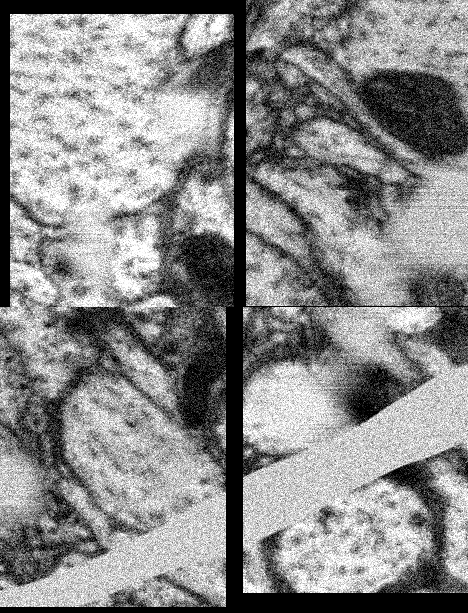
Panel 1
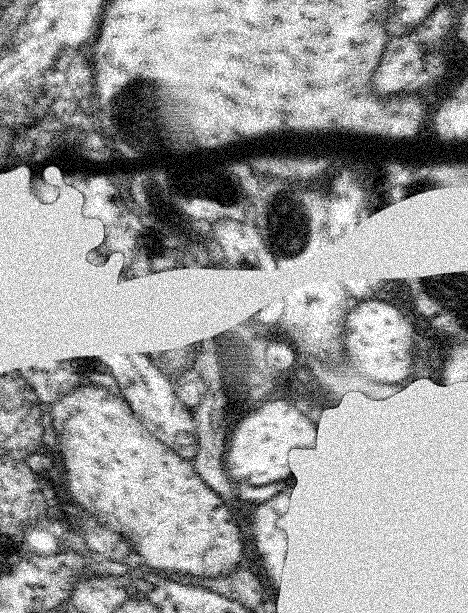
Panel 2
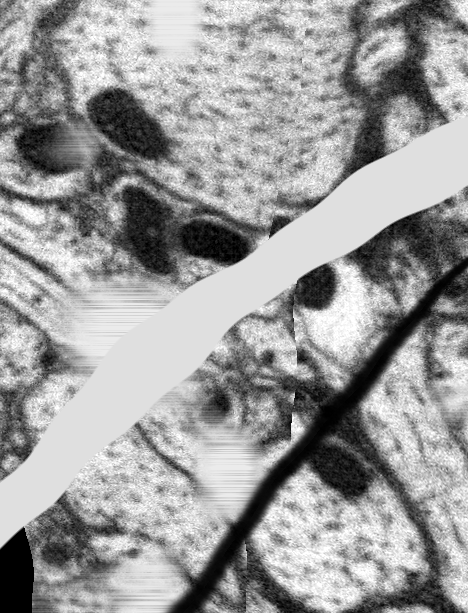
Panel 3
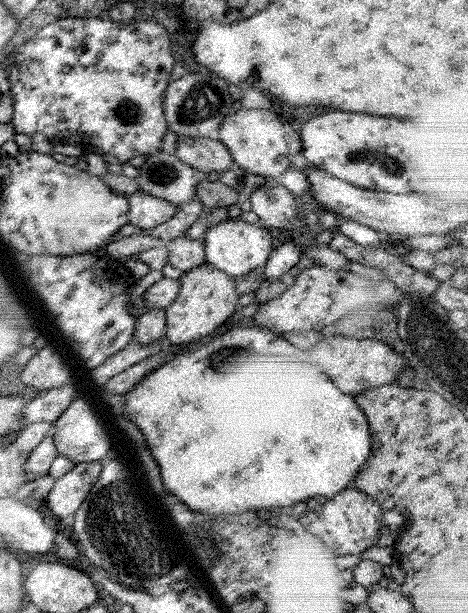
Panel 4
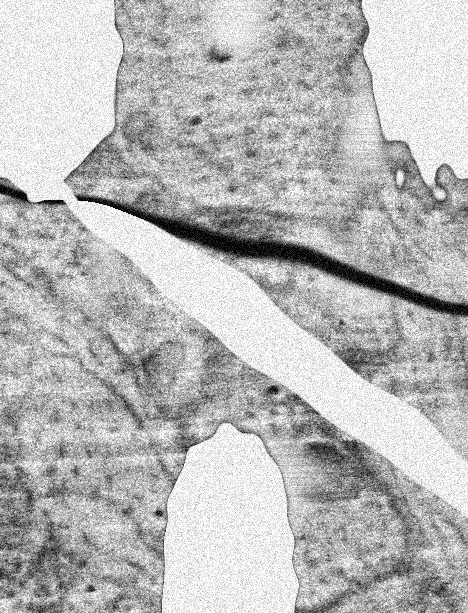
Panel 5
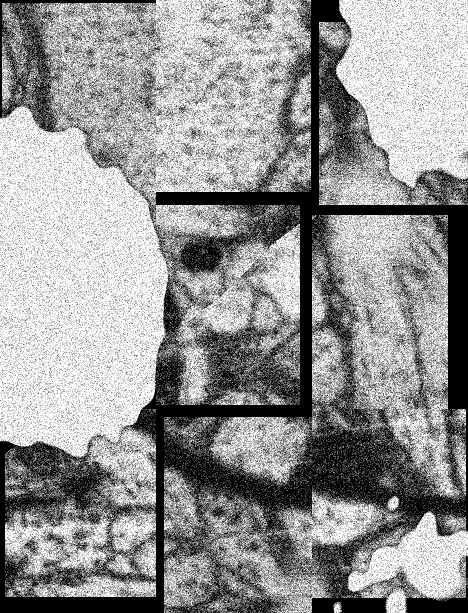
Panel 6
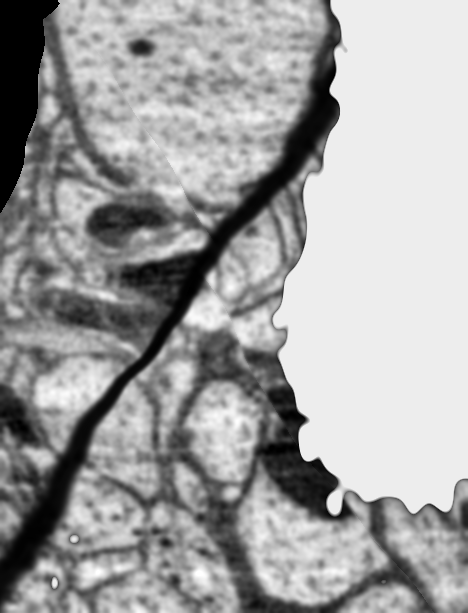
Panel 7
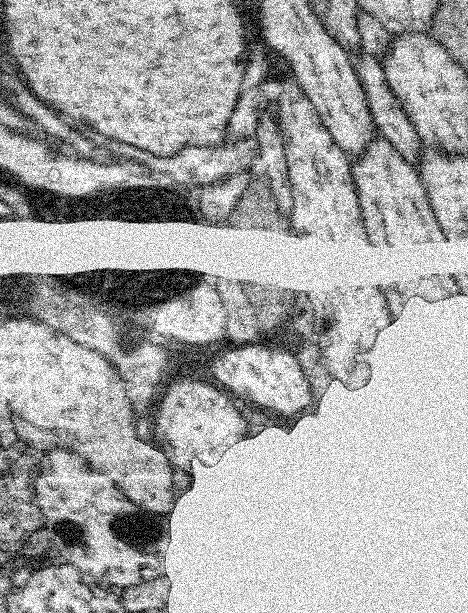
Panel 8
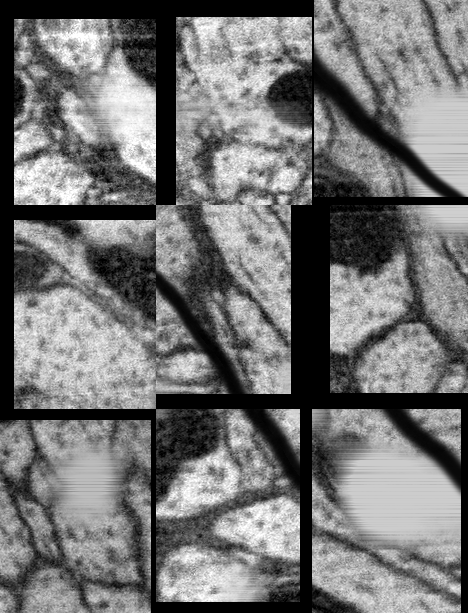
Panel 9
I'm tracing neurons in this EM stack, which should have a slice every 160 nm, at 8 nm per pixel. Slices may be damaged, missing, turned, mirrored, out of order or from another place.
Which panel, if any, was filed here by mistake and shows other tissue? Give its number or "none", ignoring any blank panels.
4

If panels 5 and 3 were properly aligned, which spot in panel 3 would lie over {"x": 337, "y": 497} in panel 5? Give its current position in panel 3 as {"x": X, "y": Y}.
{"x": 349, "y": 496}

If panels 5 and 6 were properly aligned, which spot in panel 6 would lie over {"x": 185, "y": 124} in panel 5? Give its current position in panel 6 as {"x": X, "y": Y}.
{"x": 156, "y": 136}

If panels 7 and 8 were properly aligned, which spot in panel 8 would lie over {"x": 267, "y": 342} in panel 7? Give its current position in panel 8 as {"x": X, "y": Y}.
{"x": 288, "y": 399}

